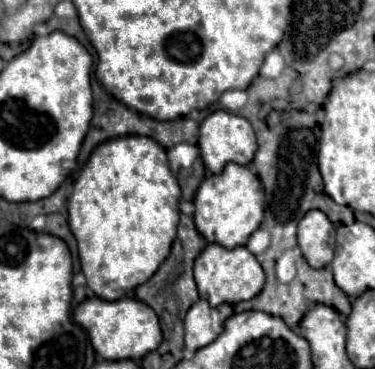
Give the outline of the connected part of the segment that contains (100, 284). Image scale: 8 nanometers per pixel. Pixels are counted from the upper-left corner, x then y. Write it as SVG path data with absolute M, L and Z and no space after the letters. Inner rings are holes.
M119 136L101 142L81 169L67 202L68 225L79 244L79 260L87 286L103 300L119 300L149 280L169 256L179 222L181 189L167 166L167 151L147 136Z

